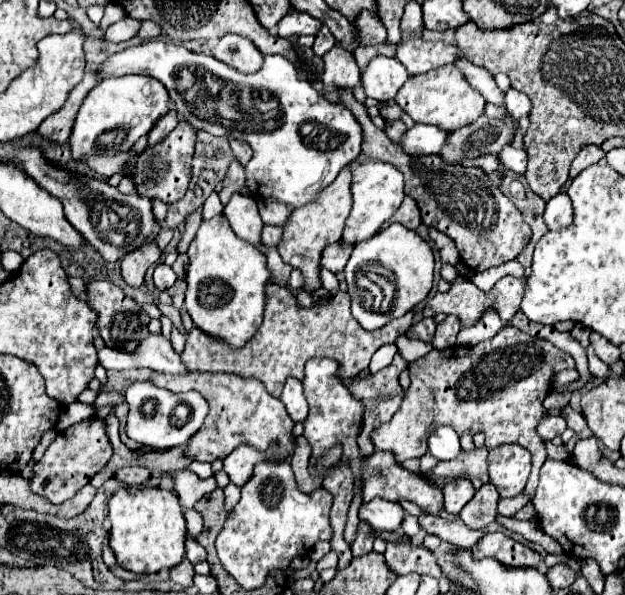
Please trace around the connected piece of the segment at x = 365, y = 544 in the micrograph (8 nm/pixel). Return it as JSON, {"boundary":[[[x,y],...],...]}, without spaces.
{"boundary":[[[360,519],[358,529],[356,529],[356,539],[350,543],[350,549],[352,549],[354,557],[360,557],[360,555],[366,555],[366,553],[372,551],[374,537],[370,537],[370,533],[372,533],[370,525],[366,525],[366,521]]]}

